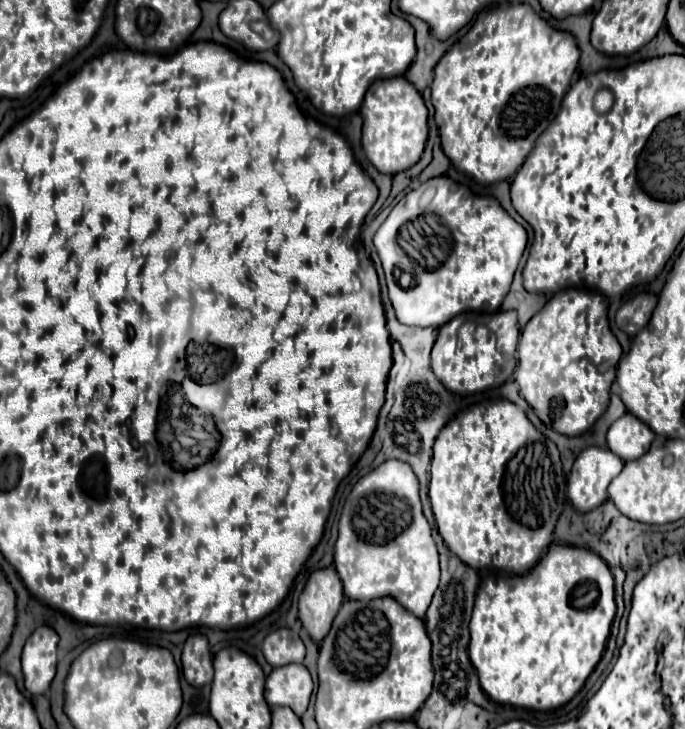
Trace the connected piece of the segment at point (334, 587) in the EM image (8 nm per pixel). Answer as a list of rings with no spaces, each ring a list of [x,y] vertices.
[[[326,567],[312,571],[298,599],[298,619],[312,641],[320,643],[328,635],[342,601],[344,593],[336,569]]]

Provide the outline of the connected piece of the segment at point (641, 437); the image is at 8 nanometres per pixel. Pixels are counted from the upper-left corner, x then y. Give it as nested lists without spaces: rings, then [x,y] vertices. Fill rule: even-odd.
[[[624,413],[608,429],[608,449],[622,461],[632,461],[650,449],[654,431],[632,413]]]

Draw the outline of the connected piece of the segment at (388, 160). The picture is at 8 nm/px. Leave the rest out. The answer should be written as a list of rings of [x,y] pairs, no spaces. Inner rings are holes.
[[[404,77],[374,81],[364,97],[360,113],[364,119],[362,149],[380,173],[394,175],[412,167],[420,159],[428,139],[428,109],[410,81]]]

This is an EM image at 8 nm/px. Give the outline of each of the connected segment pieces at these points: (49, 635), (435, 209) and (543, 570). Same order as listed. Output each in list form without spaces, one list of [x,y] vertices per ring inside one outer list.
[[[38,627],[26,641],[22,653],[24,685],[32,695],[46,693],[56,675],[58,635],[52,627]]]
[[[446,175],[432,177],[418,189],[406,193],[374,235],[374,245],[386,273],[386,285],[390,301],[396,309],[396,317],[406,325],[434,329],[468,309],[482,313],[498,311],[504,295],[510,289],[526,241],[526,229],[510,217],[498,199],[482,199],[472,191],[458,191],[458,183]]]
[[[552,543],[548,553],[538,561],[538,565],[526,573],[526,575],[492,575],[488,579],[484,579],[480,583],[480,589],[476,593],[476,601],[474,601],[474,611],[472,611],[472,621],[470,621],[470,661],[476,667],[478,679],[482,689],[488,693],[490,699],[494,699],[496,703],[508,703],[508,705],[516,705],[516,707],[528,707],[528,709],[536,709],[536,711],[550,711],[556,707],[562,707],[564,703],[568,703],[584,685],[584,681],[588,679],[588,675],[594,671],[596,663],[600,661],[608,635],[610,635],[610,625],[616,613],[616,601],[614,601],[614,575],[608,569],[608,565],[590,549],[584,547],[574,547],[574,545],[560,545],[560,543]]]

